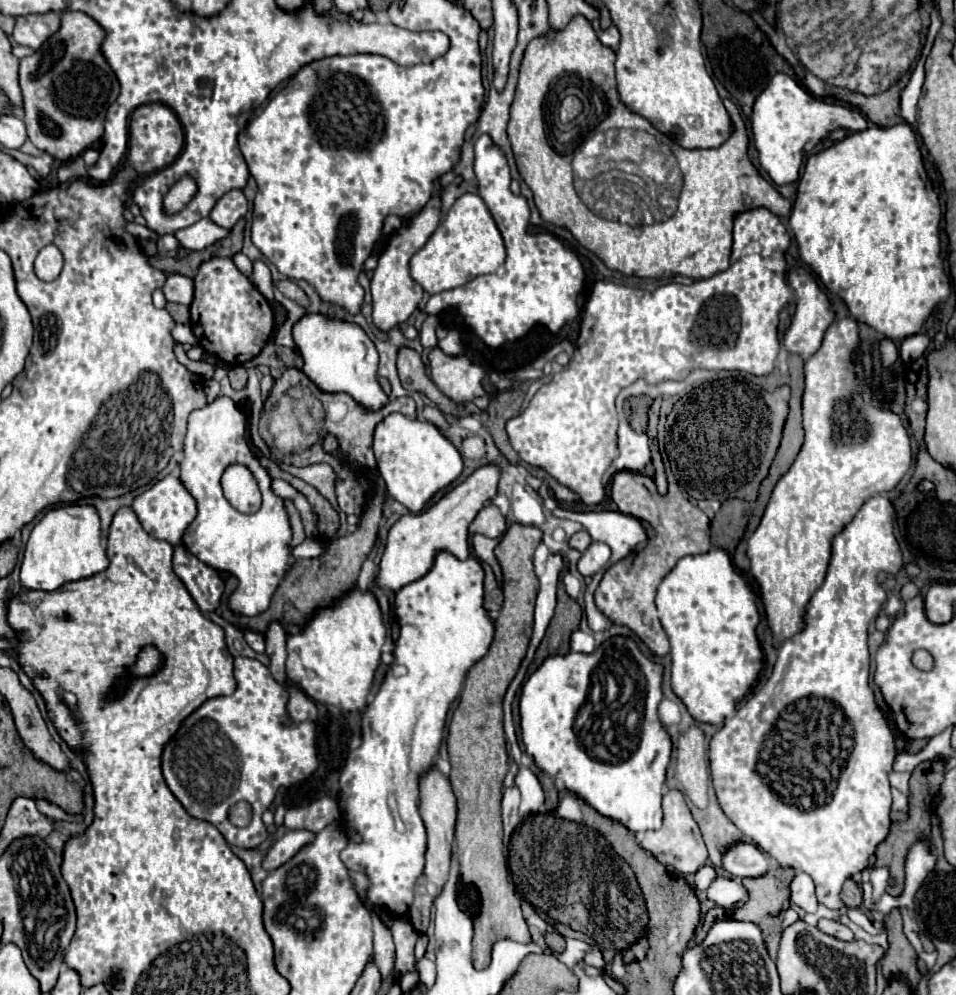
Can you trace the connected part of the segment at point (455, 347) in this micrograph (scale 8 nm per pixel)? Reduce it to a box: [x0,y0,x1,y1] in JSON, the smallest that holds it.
[438,331,462,355]

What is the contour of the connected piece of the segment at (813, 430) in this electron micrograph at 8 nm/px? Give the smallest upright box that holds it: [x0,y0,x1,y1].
[748,317,912,641]

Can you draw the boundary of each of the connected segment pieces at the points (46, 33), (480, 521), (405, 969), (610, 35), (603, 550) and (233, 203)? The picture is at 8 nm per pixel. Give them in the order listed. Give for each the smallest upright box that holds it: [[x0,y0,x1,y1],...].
[[12,11,60,49],[470,505,506,537],[392,919,416,977],[600,25,620,47],[578,541,610,577],[210,189,248,227]]

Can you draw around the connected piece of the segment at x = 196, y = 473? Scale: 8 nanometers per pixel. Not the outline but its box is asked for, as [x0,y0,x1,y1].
[180,395,292,617]

